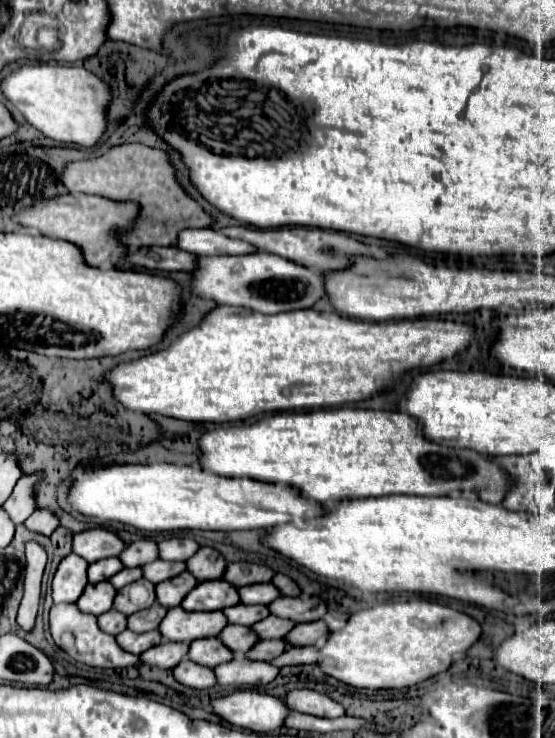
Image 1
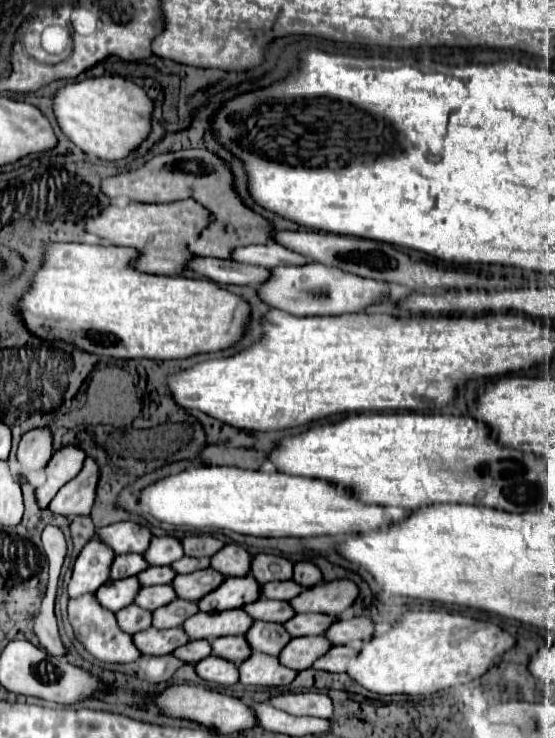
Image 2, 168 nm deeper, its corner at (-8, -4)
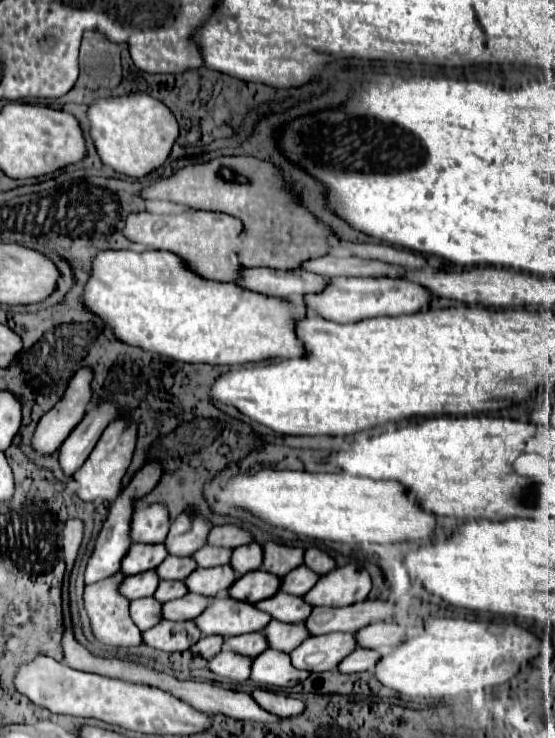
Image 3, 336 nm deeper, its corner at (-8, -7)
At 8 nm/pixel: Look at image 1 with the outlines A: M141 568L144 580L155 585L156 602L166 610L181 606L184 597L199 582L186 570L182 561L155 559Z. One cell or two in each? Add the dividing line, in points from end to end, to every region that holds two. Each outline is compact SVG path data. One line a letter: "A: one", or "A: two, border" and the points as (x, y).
A: two, border (185, 570), (171, 578), (162, 580), (155, 586)

